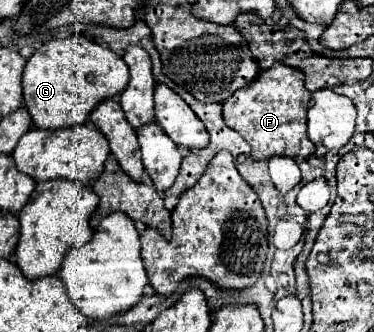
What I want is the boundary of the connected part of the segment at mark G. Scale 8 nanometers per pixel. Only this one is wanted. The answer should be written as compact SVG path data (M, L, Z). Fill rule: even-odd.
M85 36L55 38L31 54L23 70L23 100L37 128L57 130L85 124L89 112L105 98L121 94L129 82L123 58Z

